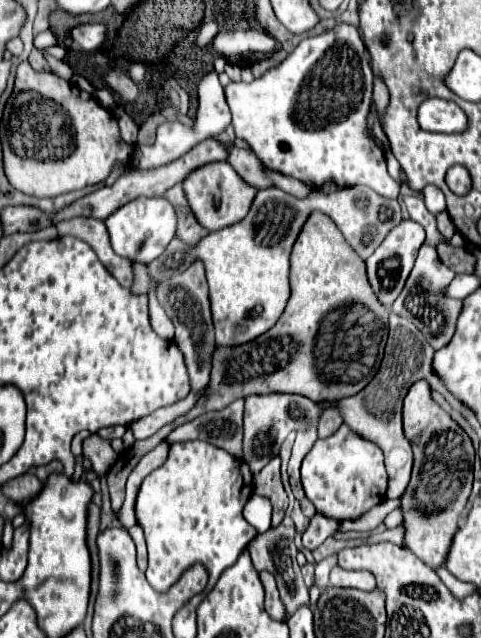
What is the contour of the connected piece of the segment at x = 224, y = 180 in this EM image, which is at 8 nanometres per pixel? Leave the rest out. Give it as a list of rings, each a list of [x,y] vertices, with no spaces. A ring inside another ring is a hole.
[[[225,161],[203,165],[201,169],[197,169],[197,173],[191,173],[183,181],[183,189],[197,221],[209,231],[219,231],[229,225],[235,225],[237,221],[243,221],[259,191],[257,187],[249,185],[241,175],[237,175],[237,171],[231,169],[231,165]]]

